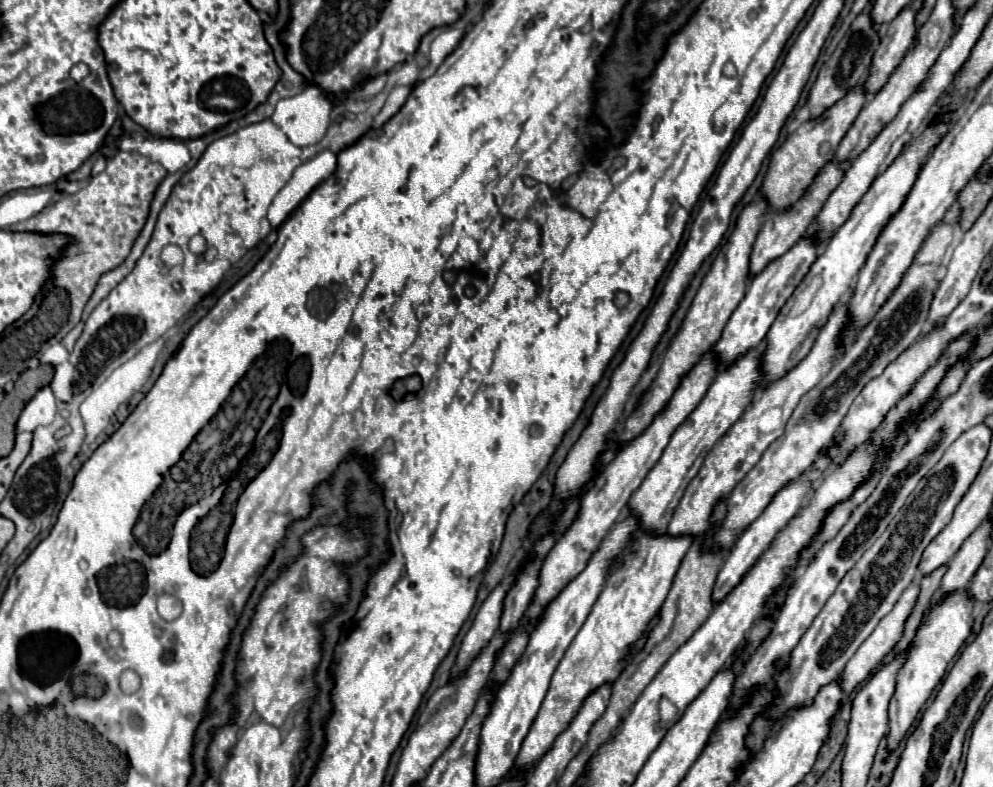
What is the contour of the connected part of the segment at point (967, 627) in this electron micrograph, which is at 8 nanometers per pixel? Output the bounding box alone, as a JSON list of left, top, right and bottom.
[888,590,974,750]

